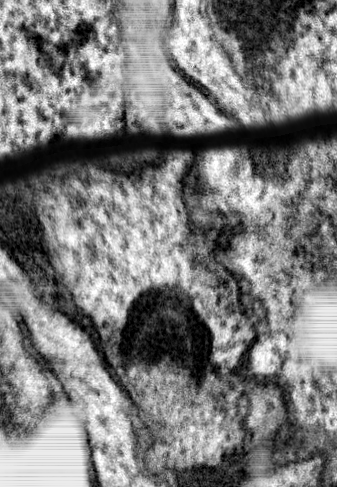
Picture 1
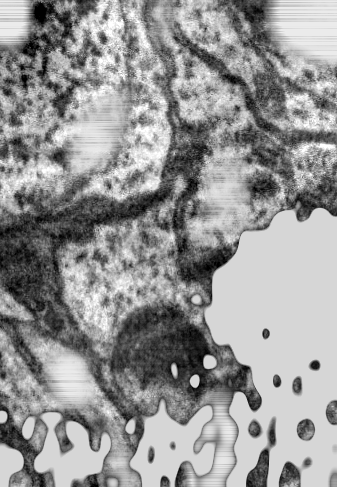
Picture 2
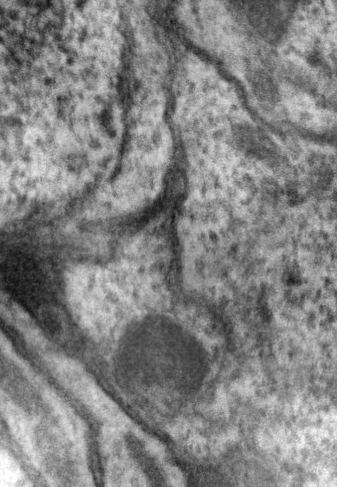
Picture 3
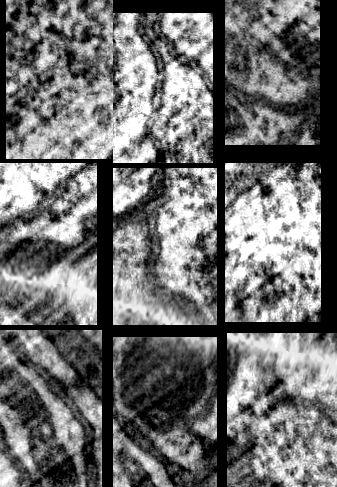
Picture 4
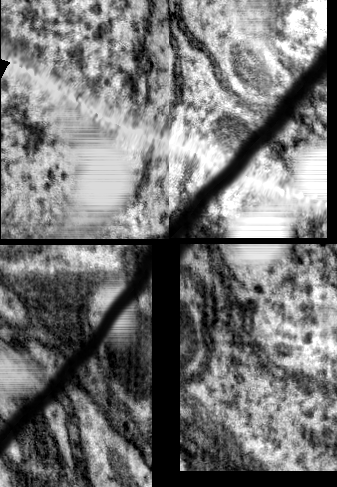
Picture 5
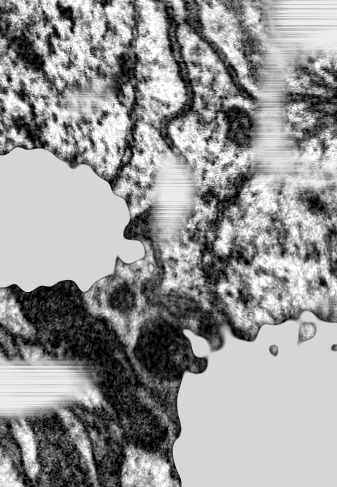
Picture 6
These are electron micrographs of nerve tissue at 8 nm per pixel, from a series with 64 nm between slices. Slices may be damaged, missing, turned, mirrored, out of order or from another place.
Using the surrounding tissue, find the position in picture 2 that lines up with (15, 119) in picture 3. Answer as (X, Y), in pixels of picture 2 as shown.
(15, 120)

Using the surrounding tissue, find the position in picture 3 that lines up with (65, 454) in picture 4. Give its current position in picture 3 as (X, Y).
(70, 449)

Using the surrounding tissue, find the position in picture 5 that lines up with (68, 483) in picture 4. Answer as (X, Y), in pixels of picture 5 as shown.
(53, 467)

